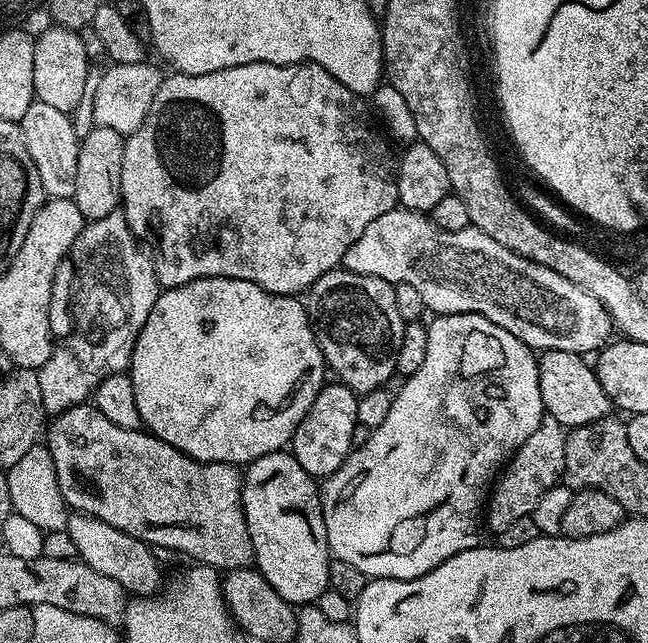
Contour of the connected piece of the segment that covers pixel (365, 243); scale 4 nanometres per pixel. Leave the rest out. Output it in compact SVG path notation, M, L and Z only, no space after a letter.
M397 206L382 214L382 218L374 218L374 222L366 226L362 238L358 238L358 242L346 250L343 267L349 268L354 274L382 278L393 286L414 286L418 294L422 294L425 309L436 316L467 312L485 316L490 322L502 326L502 330L510 330L514 338L533 350L553 348L581 354L595 353L609 343L608 335L614 332L612 319L608 317L602 302L594 298L594 294L582 290L582 286L562 278L562 274L546 266L514 254L502 246L502 242L494 242L490 234L482 234L482 230L471 226L462 230L440 229L431 215L409 208Z

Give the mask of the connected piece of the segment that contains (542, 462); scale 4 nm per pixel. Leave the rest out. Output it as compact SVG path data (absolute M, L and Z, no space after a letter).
M545 415L543 422L522 442L522 446L515 452L512 459L504 465L497 475L486 501L486 524L492 527L493 533L506 530L518 518L531 516L534 506L538 506L538 498L546 494L554 485L561 483L564 474L564 455L566 429L553 416Z

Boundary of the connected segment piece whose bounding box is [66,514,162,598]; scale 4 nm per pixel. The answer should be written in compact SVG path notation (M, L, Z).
M83 514L69 515L66 530L70 538L74 538L77 557L91 569L98 570L99 573L106 574L109 578L114 578L128 594L139 598L161 591L160 564L156 561L157 553L145 540L134 538L122 530L114 530L114 526L106 526L106 522Z

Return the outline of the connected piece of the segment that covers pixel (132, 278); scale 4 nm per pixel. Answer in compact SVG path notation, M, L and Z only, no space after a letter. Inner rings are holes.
M117 210L106 214L104 218L87 221L72 244L70 264L71 260L76 267L76 293L72 296L72 333L61 344L59 341L53 347L50 358L38 370L42 406L48 414L64 412L75 404L85 403L95 393L97 386L110 378L110 374L118 374L131 365L138 334L142 326L146 326L146 318L150 318L150 310L154 310L154 302L162 291L156 280L153 257L130 230L123 211Z

